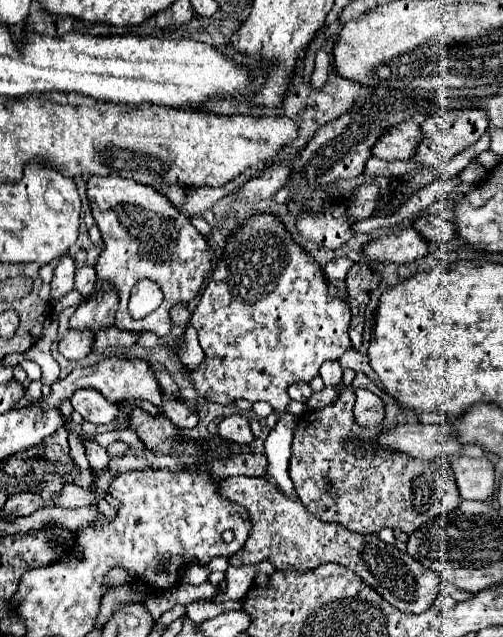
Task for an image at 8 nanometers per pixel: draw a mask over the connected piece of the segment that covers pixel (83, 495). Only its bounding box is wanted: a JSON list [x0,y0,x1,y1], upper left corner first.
[56,485,102,507]

